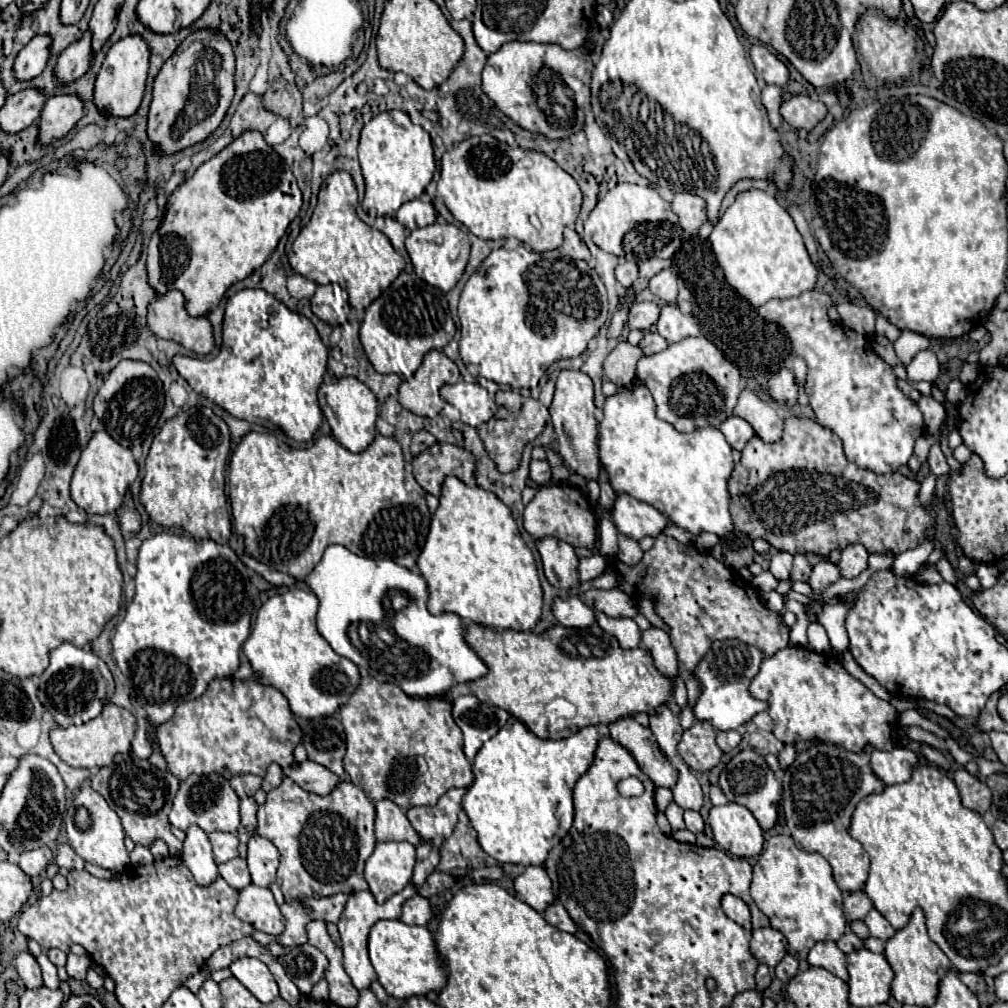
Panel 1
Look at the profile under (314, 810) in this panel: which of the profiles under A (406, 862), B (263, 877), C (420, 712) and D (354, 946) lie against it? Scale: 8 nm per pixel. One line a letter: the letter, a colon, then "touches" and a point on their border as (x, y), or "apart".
A: touches (364, 866)
B: touches (275, 848)
C: touches (361, 788)
D: touches (358, 890)

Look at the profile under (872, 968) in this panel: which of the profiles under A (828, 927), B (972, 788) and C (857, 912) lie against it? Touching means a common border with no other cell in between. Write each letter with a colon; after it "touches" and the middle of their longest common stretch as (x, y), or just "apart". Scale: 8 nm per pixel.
A: apart
B: apart
C: apart

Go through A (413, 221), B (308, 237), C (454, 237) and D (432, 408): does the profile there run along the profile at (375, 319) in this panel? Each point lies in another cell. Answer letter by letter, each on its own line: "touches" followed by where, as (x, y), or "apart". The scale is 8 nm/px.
A: apart
B: touches (384, 290)
C: touches (428, 283)
D: touches (422, 360)

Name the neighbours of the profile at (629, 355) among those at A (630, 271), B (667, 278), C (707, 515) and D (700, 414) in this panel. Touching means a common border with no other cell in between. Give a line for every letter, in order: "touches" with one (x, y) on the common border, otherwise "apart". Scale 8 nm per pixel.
A: apart
B: apart
C: touches (627, 383)
D: touches (636, 368)

